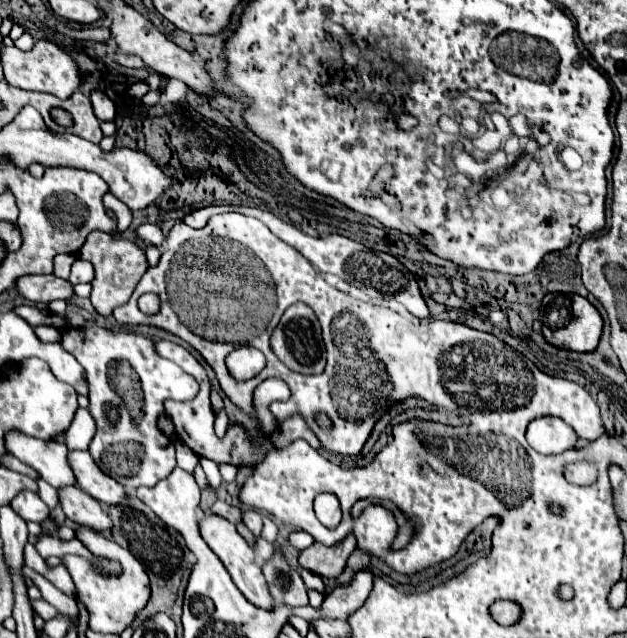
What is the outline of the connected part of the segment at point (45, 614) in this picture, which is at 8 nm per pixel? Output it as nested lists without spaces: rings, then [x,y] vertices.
[[[33,601],[31,603],[33,605],[33,611],[35,611],[35,615],[39,615],[43,621],[49,621],[51,617],[55,617],[57,615],[57,609],[53,607],[53,605],[49,605],[47,601]]]

